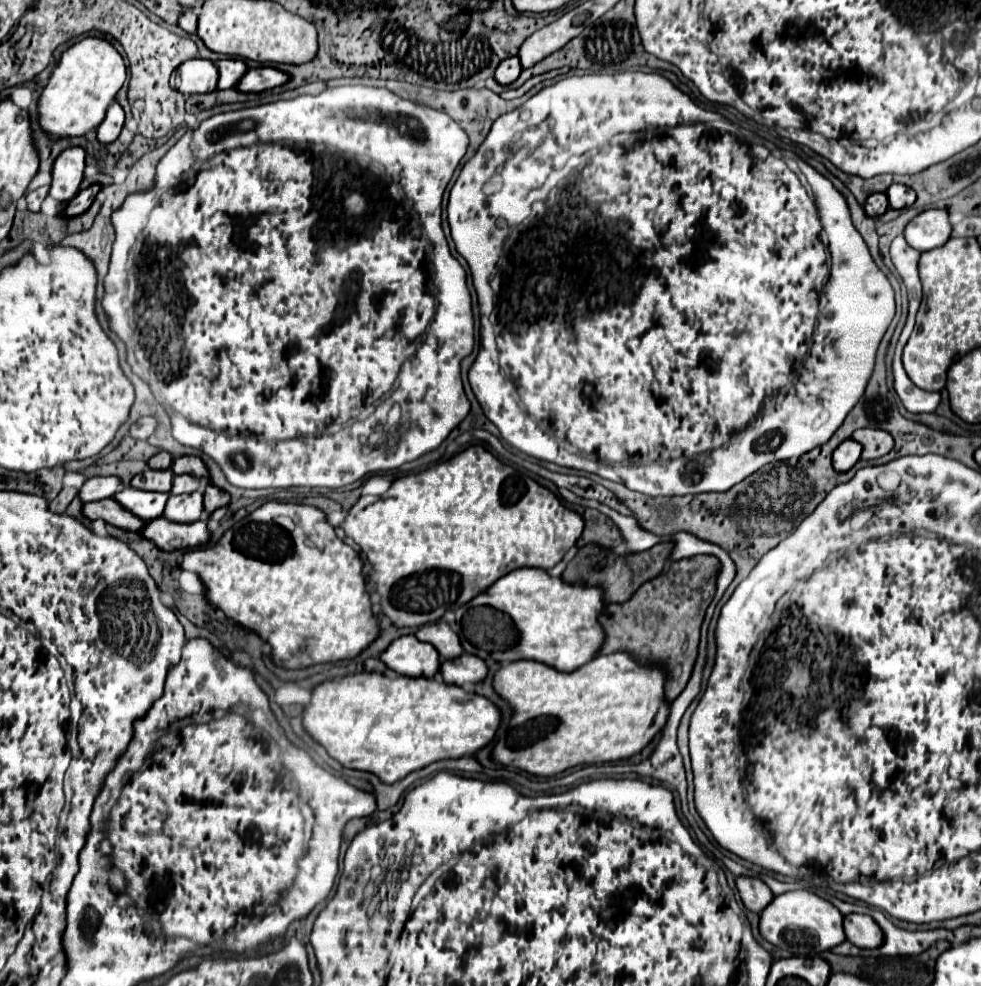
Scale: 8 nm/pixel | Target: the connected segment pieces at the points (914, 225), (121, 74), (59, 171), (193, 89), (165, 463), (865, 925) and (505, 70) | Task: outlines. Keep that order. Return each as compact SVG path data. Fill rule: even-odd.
M945 209L921 211L907 223L903 237L909 243L909 247L917 251L929 251L945 245L947 239L951 237L951 223L947 211Z
M87 37L69 47L55 71L51 73L41 97L37 101L39 127L51 141L67 137L83 137L97 129L105 119L107 107L115 101L117 91L125 81L125 63L117 49L101 37Z
M81 147L65 149L53 167L53 183L49 195L59 203L69 203L83 181L85 169L85 151Z
M191 59L181 63L171 75L171 87L183 95L211 93L217 89L217 67L207 59Z
M161 451L161 453L157 453L157 455L153 455L149 461L147 461L147 465L149 465L149 469L169 469L169 465L171 465L171 455L169 453L165 453L165 451Z
M847 915L845 935L847 941L861 949L877 949L883 943L883 931L869 915Z
M509 57L509 59L505 59L505 61L497 67L497 71L495 71L495 81L497 81L499 85L509 85L509 83L513 83L513 81L519 77L519 73L521 73L519 59L517 59L517 57Z

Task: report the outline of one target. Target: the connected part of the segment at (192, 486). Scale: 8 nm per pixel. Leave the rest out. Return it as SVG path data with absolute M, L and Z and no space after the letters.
M185 473L185 475L175 475L171 493L173 493L173 495L193 493L193 491L199 489L199 485L201 485L201 479L197 479L197 477L193 477L193 475L187 475L187 473Z

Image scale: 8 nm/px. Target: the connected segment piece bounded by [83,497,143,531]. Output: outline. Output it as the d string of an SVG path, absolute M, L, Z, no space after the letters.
M101 499L101 501L91 501L83 503L83 515L91 521L103 519L105 523L111 523L115 527L127 529L127 531L139 531L143 527L143 521L135 517L133 513L125 511L115 499Z

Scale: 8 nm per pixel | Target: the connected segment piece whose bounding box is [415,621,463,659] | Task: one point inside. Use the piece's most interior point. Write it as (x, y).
(440, 635)

